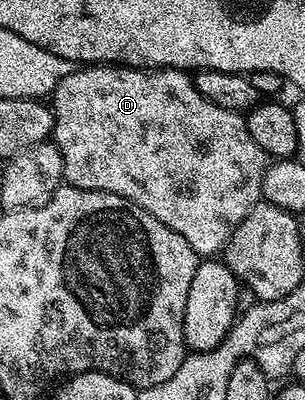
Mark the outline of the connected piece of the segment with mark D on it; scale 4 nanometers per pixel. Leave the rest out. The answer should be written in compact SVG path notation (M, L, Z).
M81 66L59 86L55 86L51 97L51 107L53 109L53 135L52 143L56 144L59 154L63 154L63 174L65 175L64 183L82 188L83 190L95 190L96 192L110 192L119 194L119 198L127 198L135 206L147 210L163 226L175 230L193 247L193 251L201 258L213 258L224 249L225 243L231 238L231 234L247 218L247 214L256 204L262 203L263 178L267 167L267 157L265 151L258 146L255 138L245 125L245 116L240 112L223 110L223 106L215 106L199 90L195 90L192 79L184 71L175 68L163 68L160 70L146 70L143 68L126 68L124 66Z

